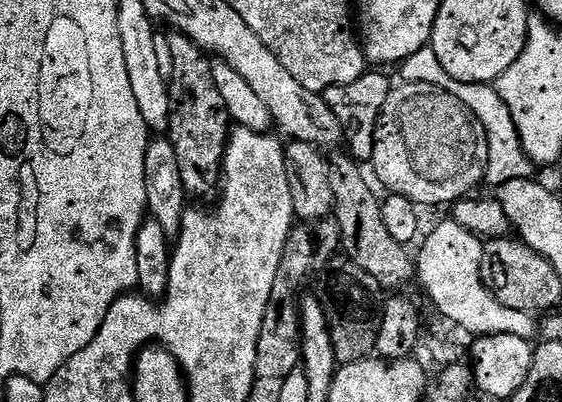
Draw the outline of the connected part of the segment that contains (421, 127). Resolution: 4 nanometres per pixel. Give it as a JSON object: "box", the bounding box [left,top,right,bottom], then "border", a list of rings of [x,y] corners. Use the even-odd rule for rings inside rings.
{"box":[370,82,489,208],"border":[[[403,82],[392,89],[379,117],[370,160],[370,165],[375,166],[375,174],[379,177],[378,185],[383,185],[384,191],[405,196],[420,208],[439,206],[442,202],[454,204],[460,198],[468,197],[474,191],[471,189],[486,179],[488,160],[489,144],[485,128],[477,116],[473,116],[473,112],[465,108],[461,100],[457,100],[457,96],[433,84]]]}

